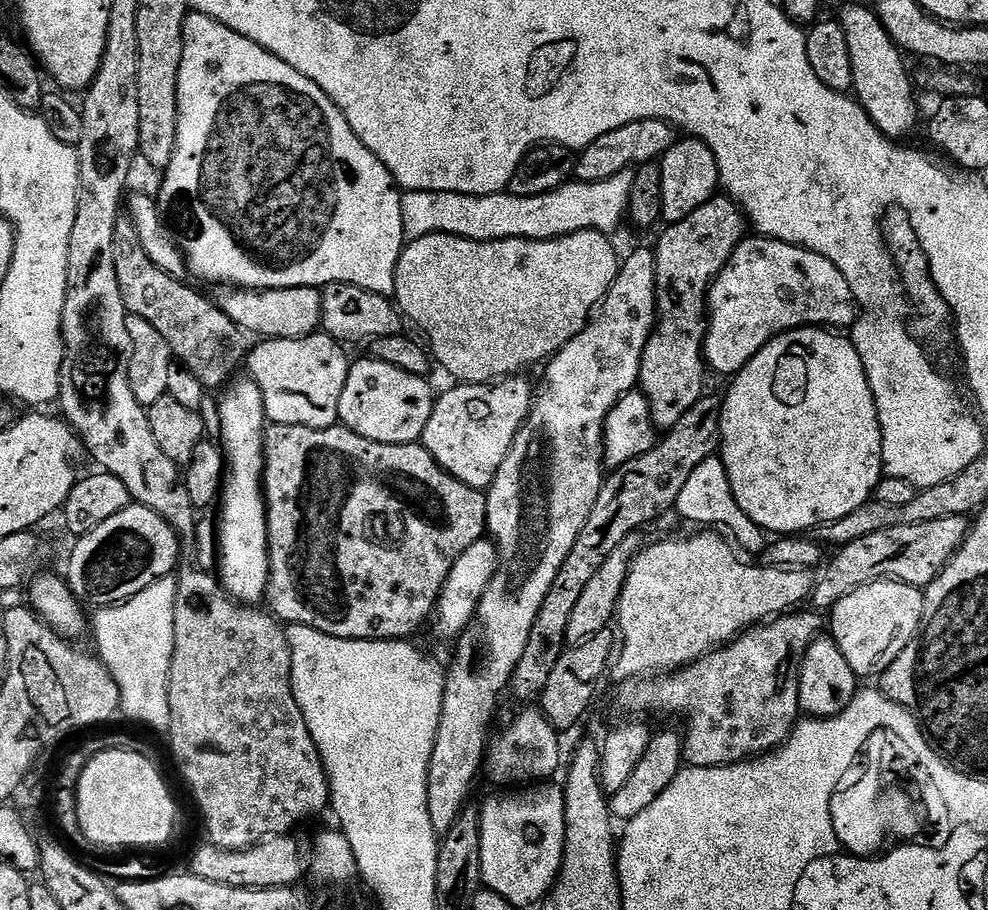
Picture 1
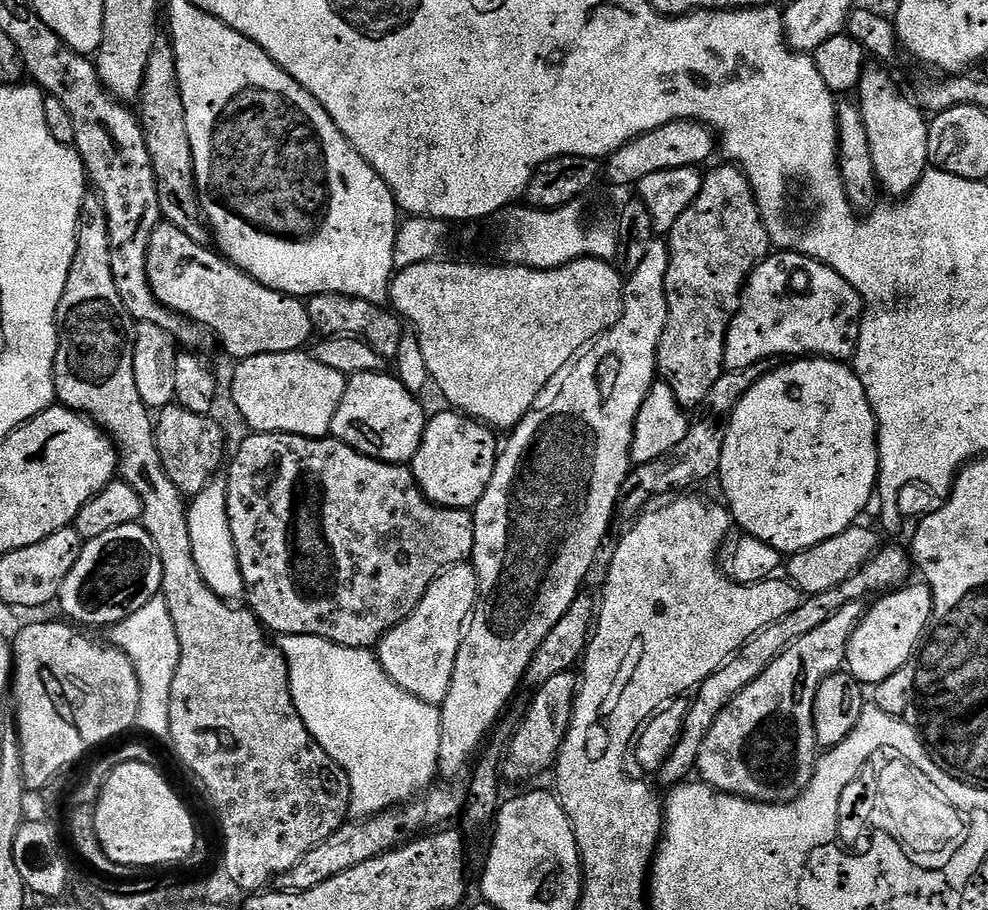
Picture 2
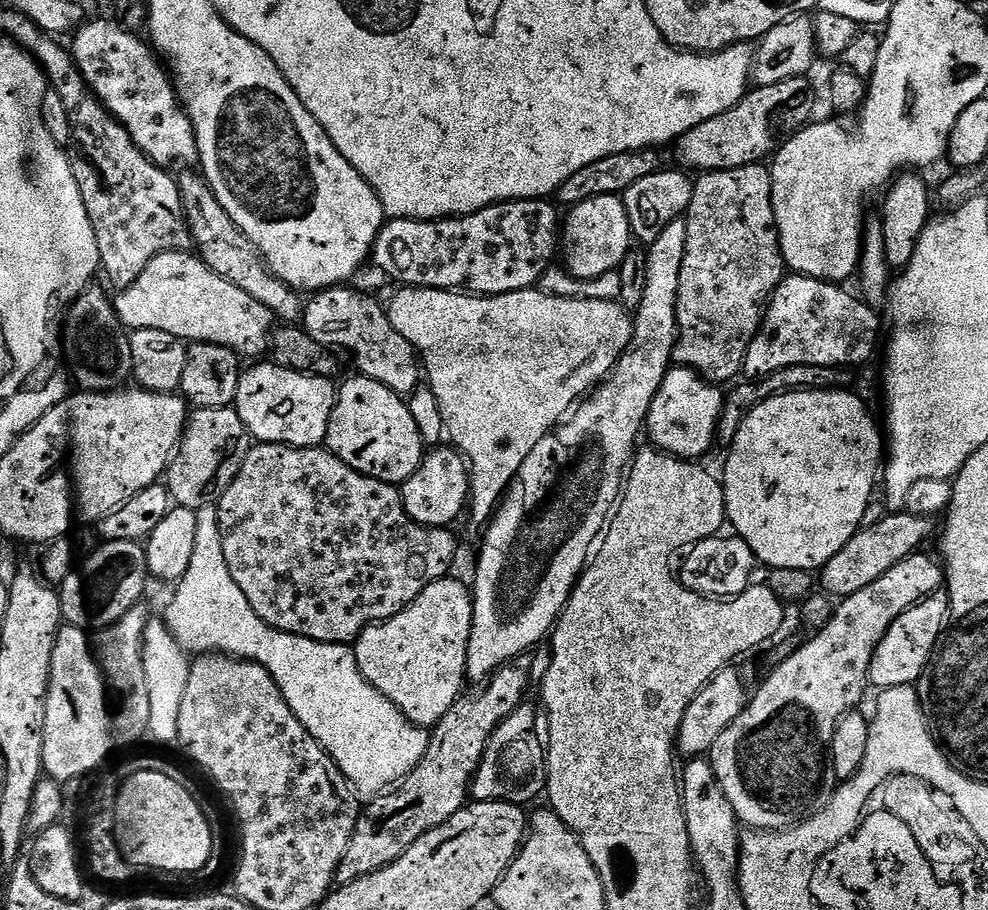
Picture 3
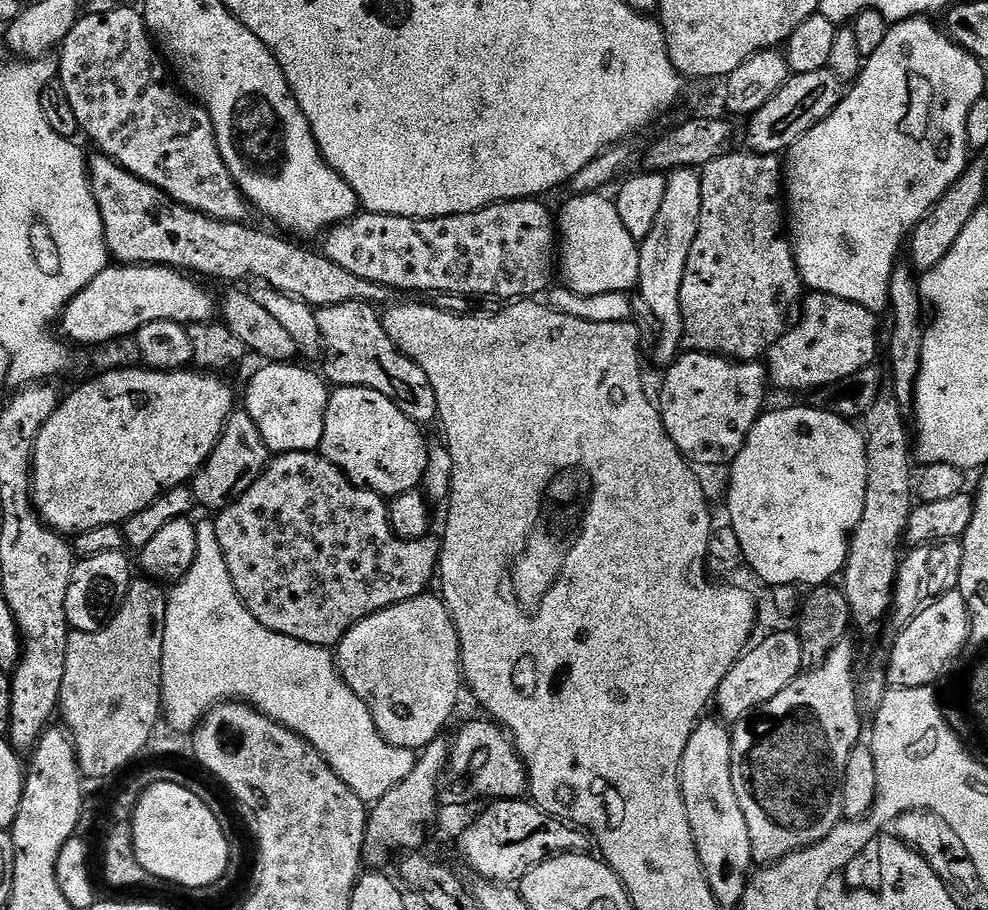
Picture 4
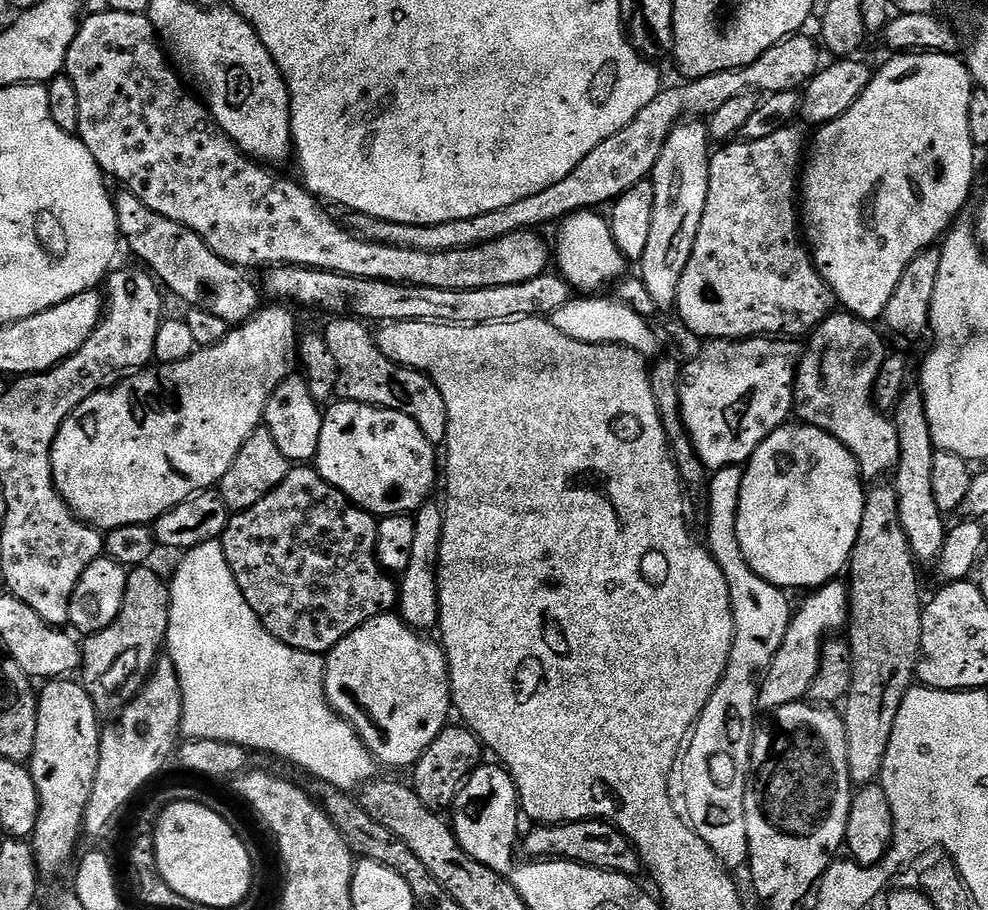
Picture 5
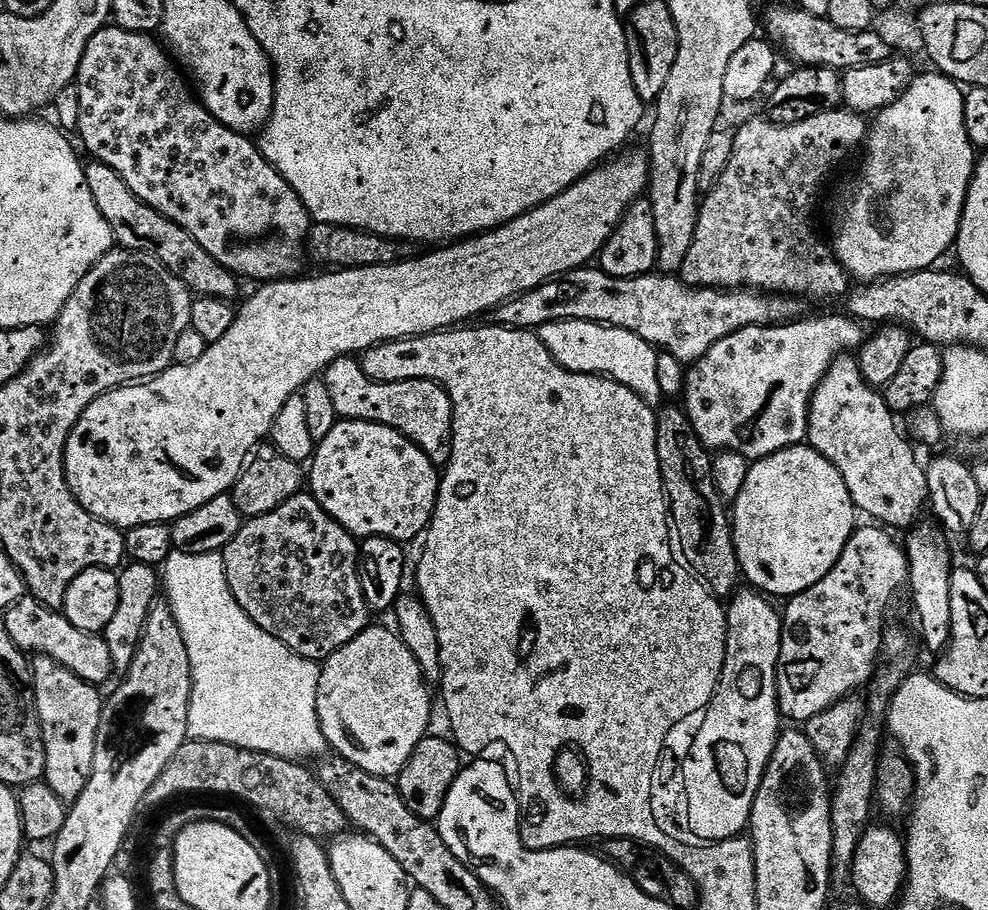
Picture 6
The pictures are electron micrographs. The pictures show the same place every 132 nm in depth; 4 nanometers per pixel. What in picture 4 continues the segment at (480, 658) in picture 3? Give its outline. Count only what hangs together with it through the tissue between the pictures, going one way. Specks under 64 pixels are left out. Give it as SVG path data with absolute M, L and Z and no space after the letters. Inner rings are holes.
M680 168L677 172L667 173L666 194L662 198L662 206L658 210L658 218L654 218L654 226L650 234L639 245L641 274L638 294L646 298L647 304L654 310L658 325L658 335L654 345L656 360L661 366L667 366L676 359L682 348L684 335L684 319L680 309L680 291L682 290L682 274L686 270L686 262L690 254L690 246L698 234L700 215L702 214L702 182L700 172L695 168Z

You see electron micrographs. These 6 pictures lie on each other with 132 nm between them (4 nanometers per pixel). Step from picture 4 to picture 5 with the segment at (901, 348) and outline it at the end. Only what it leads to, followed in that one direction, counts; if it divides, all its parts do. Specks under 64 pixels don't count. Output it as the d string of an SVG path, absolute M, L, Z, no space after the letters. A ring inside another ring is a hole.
M916 386L909 387L896 404L890 419L898 434L900 451L900 463L896 465L894 473L900 525L902 530L906 530L912 555L917 561L935 562L939 560L940 551L944 549L946 523L944 524L945 517L938 510L938 502L934 502L934 458L938 449L930 434L923 391Z

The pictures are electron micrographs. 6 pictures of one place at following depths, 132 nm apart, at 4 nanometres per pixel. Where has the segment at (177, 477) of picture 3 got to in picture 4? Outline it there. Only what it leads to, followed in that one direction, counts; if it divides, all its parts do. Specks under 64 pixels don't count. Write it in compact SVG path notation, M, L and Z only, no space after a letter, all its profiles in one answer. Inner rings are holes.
M246 410L233 411L228 421L224 423L224 429L210 458L190 481L192 496L197 505L201 509L213 508L213 513L219 514L223 508L242 498L242 494L246 494L250 486L254 486L256 479L268 467L269 459L268 447L254 418L250 418Z

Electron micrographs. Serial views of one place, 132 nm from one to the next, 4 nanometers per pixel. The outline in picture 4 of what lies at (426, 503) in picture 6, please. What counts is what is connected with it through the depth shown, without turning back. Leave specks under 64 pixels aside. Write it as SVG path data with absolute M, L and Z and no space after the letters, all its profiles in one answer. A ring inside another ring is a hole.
M337 387L328 397L326 418L322 430L322 442L319 451L334 466L338 466L348 475L348 481L360 488L369 488L382 497L401 496L415 492L424 483L426 462L428 461L429 441L424 440L421 425L416 424L386 394L369 388Z

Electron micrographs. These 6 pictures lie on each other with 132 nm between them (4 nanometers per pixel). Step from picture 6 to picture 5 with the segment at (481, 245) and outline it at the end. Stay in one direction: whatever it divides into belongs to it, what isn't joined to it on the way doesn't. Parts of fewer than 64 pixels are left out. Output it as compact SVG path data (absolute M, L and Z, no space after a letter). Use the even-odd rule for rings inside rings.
M288 306L272 307L276 308L261 307L256 315L249 318L244 324L233 327L229 331L228 337L222 342L212 344L209 348L200 348L189 360L167 366L156 366L151 370L140 370L121 379L124 380L121 384L113 383L109 387L100 389L90 398L86 398L86 402L82 402L82 406L78 406L68 415L66 422L62 422L62 426L52 443L52 477L57 490L60 491L60 497L68 503L68 507L84 523L101 530L134 526L135 524L151 525L174 506L186 502L190 497L196 496L200 492L215 489L219 485L220 480L226 474L226 470L230 470L230 466L234 466L234 458L238 458L238 450L242 450L246 438L250 438L250 434L254 434L257 428L261 427L264 411L268 405L268 399L272 396L272 391L283 380L287 380L290 375L288 363L291 360L293 363L294 353L298 348L296 316L292 313L295 311Z

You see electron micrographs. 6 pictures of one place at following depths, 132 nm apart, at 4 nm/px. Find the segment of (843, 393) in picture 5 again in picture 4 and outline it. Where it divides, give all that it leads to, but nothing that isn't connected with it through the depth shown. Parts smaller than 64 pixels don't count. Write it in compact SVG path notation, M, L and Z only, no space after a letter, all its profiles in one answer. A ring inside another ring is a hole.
M821 292L805 295L803 308L800 321L797 324L795 321L766 353L766 371L773 389L796 388L801 384L809 390L817 390L877 363L877 317L873 312L846 298L834 298L834 294Z

